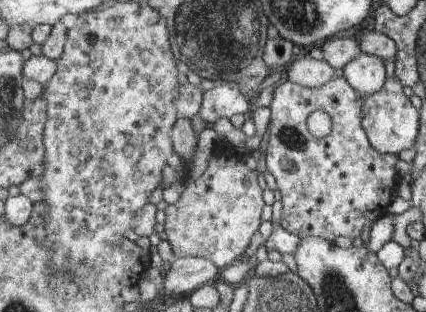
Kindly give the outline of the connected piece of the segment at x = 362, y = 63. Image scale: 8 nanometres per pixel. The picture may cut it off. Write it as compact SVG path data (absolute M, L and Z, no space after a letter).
M363 52L345 64L341 73L359 95L378 92L385 83L382 58Z

